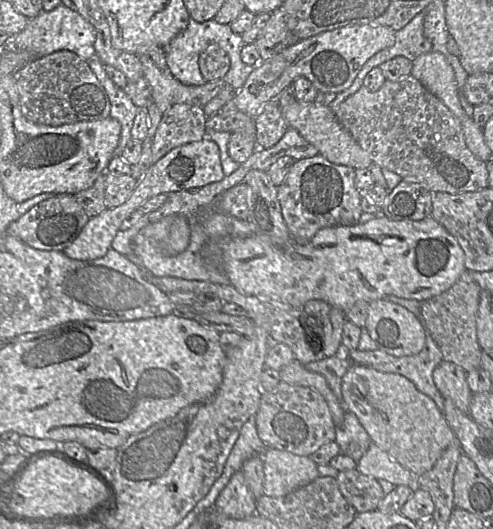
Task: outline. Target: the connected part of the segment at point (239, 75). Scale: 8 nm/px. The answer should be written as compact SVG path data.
M190 18L187 27L176 35L168 46L164 47L166 51L166 63L170 72L178 81L185 85L200 86L207 83L200 72L198 60L200 54L210 44L219 45L226 51L230 60L229 70L221 80L236 91L240 90L255 66L248 65L241 59L241 50L245 46L242 35L234 33L228 24L220 24L214 19L196 22Z

